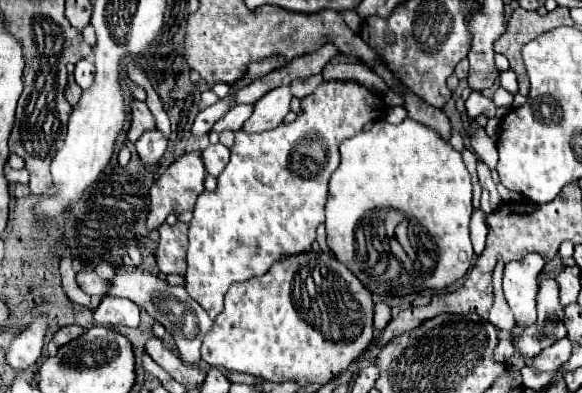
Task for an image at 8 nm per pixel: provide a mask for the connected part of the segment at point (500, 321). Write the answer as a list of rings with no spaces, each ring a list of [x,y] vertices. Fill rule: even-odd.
[[[498,263],[494,269],[494,275],[492,275],[494,277],[494,305],[490,309],[488,321],[492,325],[496,325],[496,329],[500,329],[500,331],[512,331],[516,321],[502,295],[502,269],[504,269],[504,263]]]

